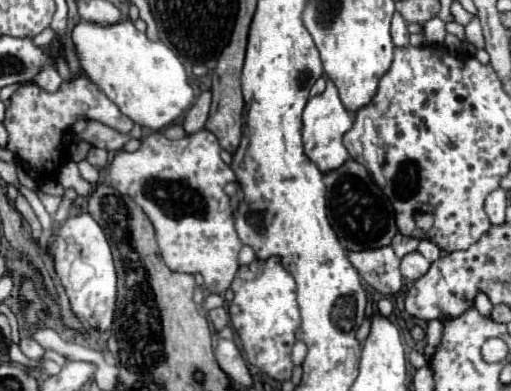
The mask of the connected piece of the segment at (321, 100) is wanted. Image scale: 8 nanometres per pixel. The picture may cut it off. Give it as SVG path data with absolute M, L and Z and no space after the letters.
M329 79L327 81L327 89L317 95L311 97L305 111L303 111L303 145L305 145L305 155L309 157L309 161L313 161L321 173L329 173L337 167L341 167L347 159L349 153L343 147L343 135L353 127L351 121L351 113L343 107L341 99L339 99L339 91L335 87L335 83Z

